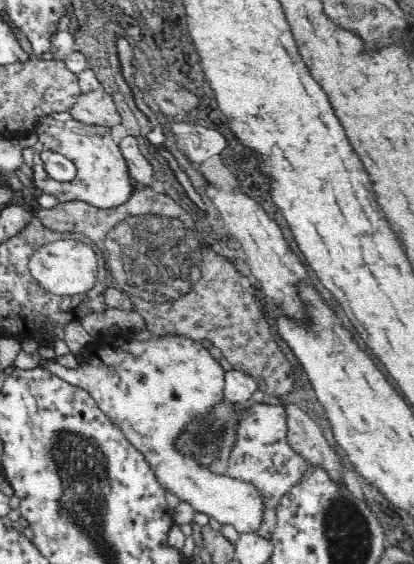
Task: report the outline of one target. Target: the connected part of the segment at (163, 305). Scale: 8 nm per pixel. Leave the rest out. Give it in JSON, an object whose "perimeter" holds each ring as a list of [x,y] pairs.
{"perimeter":[[[134,187],[130,199],[118,207],[110,209],[94,208],[81,201],[60,202],[51,209],[37,211],[38,219],[55,232],[81,233],[89,237],[102,251],[105,260],[108,287],[124,292],[132,301],[132,310],[138,312],[147,324],[147,330],[155,335],[186,336],[200,342],[208,339],[218,347],[235,370],[254,376],[258,390],[275,397],[287,397],[294,383],[292,365],[284,356],[282,349],[272,336],[270,325],[266,321],[256,299],[242,287],[244,277],[230,265],[225,257],[218,255],[209,247],[200,249],[197,239],[184,239],[180,228],[188,223],[190,215],[166,194],[153,191],[152,188]]]}

